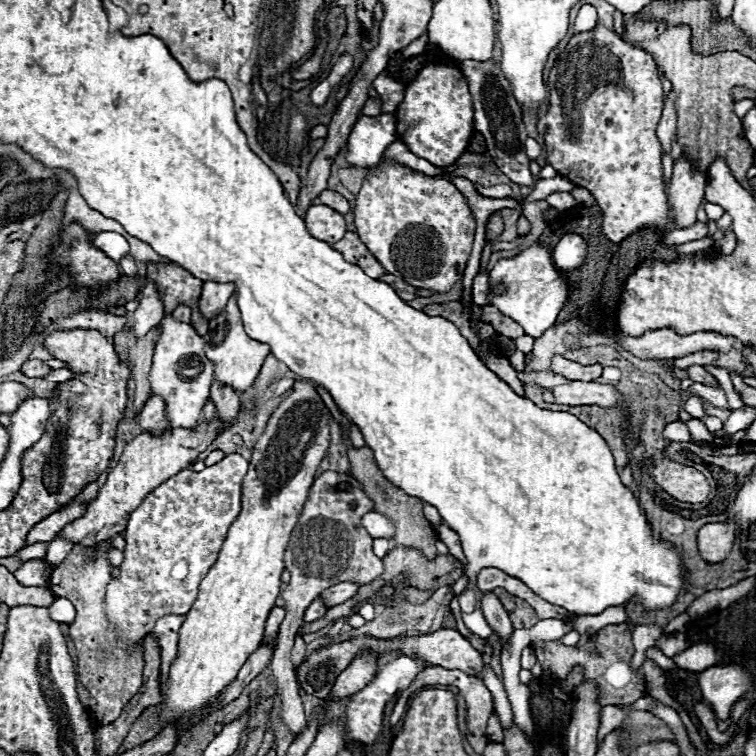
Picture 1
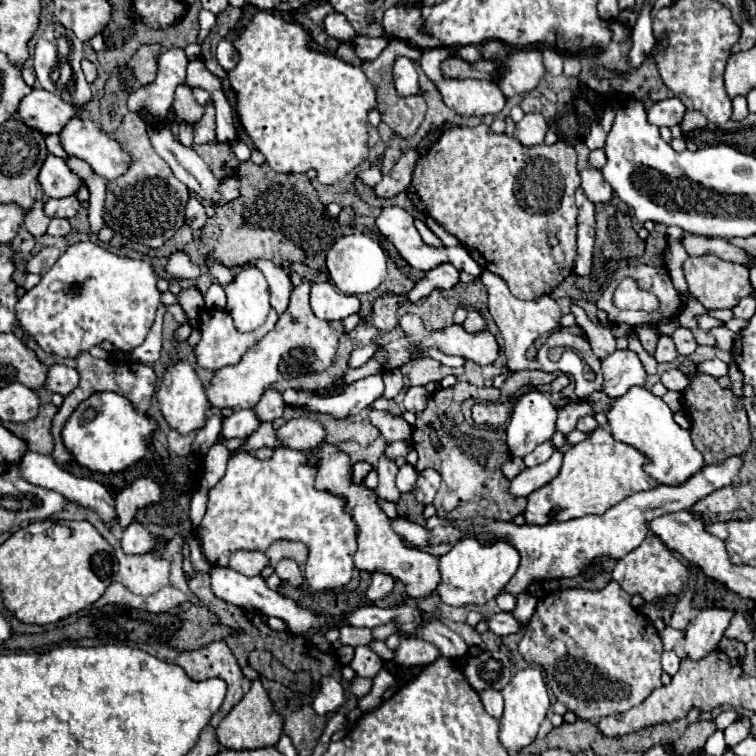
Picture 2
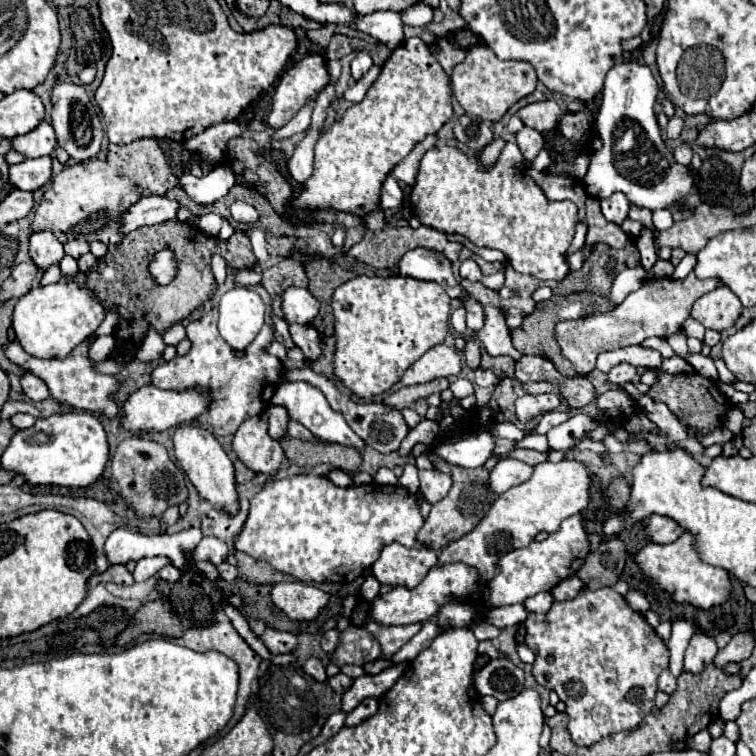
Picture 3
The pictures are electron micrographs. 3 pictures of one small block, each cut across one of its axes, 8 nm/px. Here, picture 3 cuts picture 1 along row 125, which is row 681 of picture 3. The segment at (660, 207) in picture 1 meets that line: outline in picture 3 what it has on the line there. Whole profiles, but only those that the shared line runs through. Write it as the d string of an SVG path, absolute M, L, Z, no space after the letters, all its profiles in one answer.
M614 588L580 590L576 598L552 602L546 614L528 614L526 618L526 646L534 650L534 678L540 686L554 690L566 704L570 716L568 730L578 746L590 746L602 736L630 730L654 710L658 692L658 676L668 666L668 648L644 616L628 606L622 594Z

